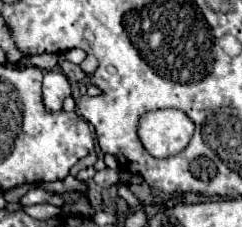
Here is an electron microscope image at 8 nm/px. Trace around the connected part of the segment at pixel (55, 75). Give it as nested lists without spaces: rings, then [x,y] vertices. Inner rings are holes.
[[[45,71],[43,77],[43,101],[47,109],[59,111],[63,105],[63,99],[71,95],[71,87],[67,77],[61,71]]]

